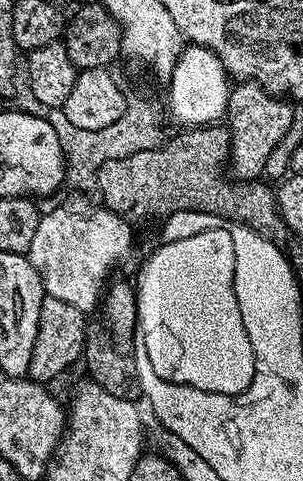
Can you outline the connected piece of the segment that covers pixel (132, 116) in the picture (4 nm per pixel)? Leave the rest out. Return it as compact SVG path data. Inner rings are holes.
M137 96L128 97L126 110L112 125L102 130L77 127L65 118L62 109L50 109L45 118L57 131L58 141L61 142L66 185L79 191L76 192L79 194L85 194L83 192L89 189L92 191L98 185L98 172L105 162L139 154L143 146L143 101Z

